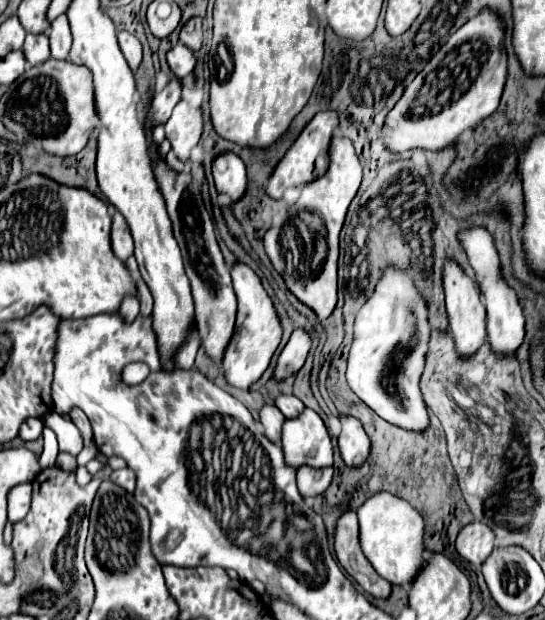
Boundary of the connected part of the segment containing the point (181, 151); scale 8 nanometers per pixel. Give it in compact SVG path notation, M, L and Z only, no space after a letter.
M180 101L174 107L172 117L166 123L166 139L170 139L172 149L182 161L188 161L190 151L202 137L204 117L200 107L190 107L188 101Z

